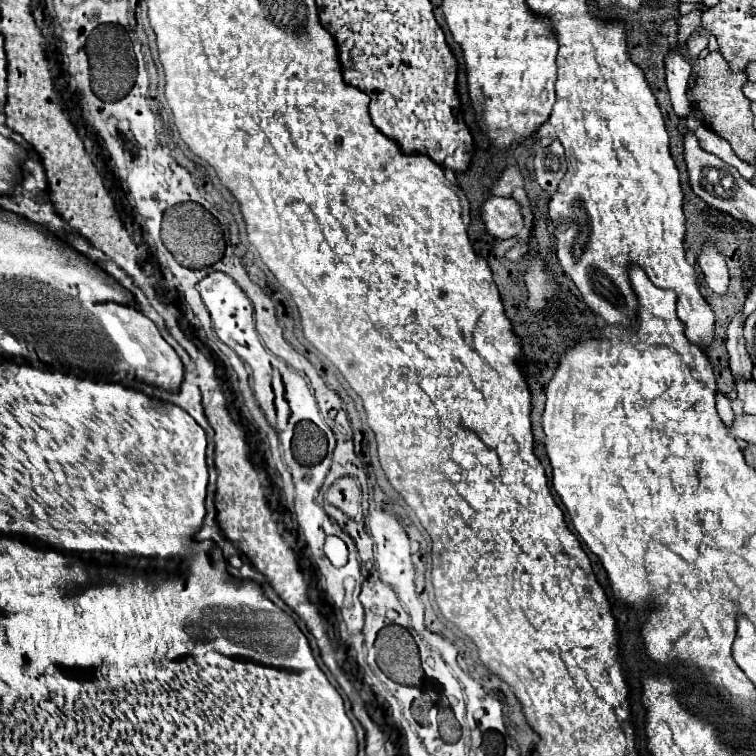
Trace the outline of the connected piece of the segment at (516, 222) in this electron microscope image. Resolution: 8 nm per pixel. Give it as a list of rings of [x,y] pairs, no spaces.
[[[490,196],[482,206],[482,218],[488,232],[496,238],[512,238],[524,228],[520,204],[514,198]]]

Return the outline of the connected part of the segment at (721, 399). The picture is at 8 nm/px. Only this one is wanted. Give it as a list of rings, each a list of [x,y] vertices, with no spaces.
[[[720,390],[716,392],[716,408],[718,408],[718,414],[720,414],[722,422],[724,422],[726,426],[730,426],[732,420],[734,420],[734,410],[732,410],[732,406],[730,406],[730,398],[728,398],[726,394],[722,394]]]

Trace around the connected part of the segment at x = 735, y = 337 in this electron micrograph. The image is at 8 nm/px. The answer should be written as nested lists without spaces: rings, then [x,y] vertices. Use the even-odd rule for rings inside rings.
[[[740,310],[736,314],[736,318],[730,322],[728,326],[728,342],[726,342],[726,348],[728,348],[728,354],[730,354],[730,370],[736,376],[746,376],[750,378],[752,376],[752,360],[750,360],[750,354],[744,346],[744,312]]]

